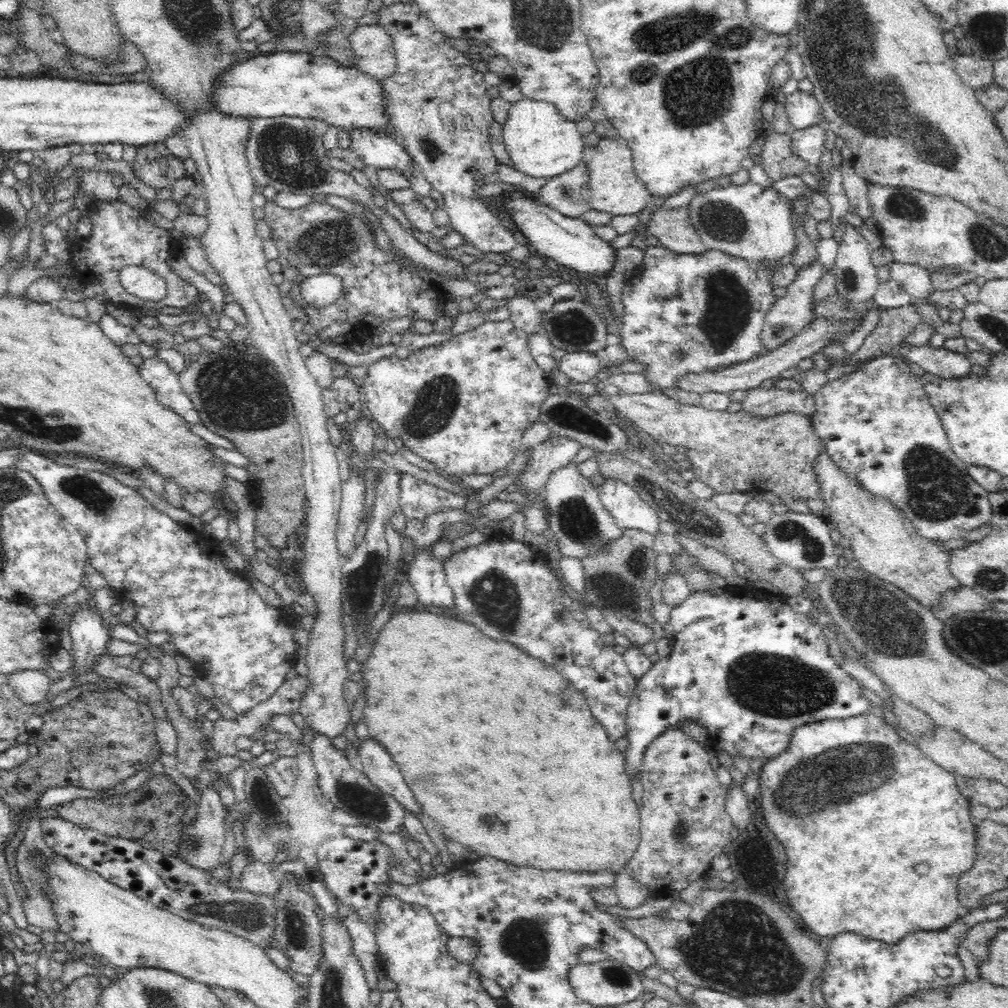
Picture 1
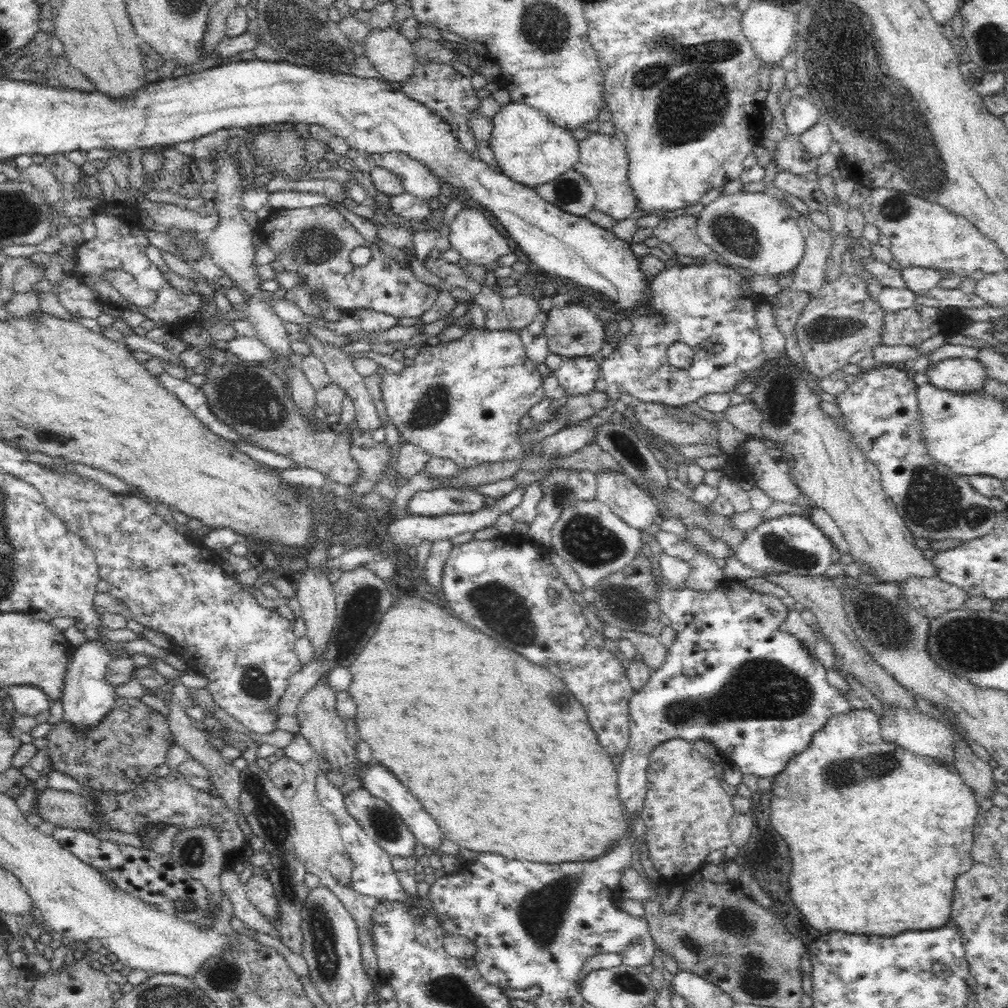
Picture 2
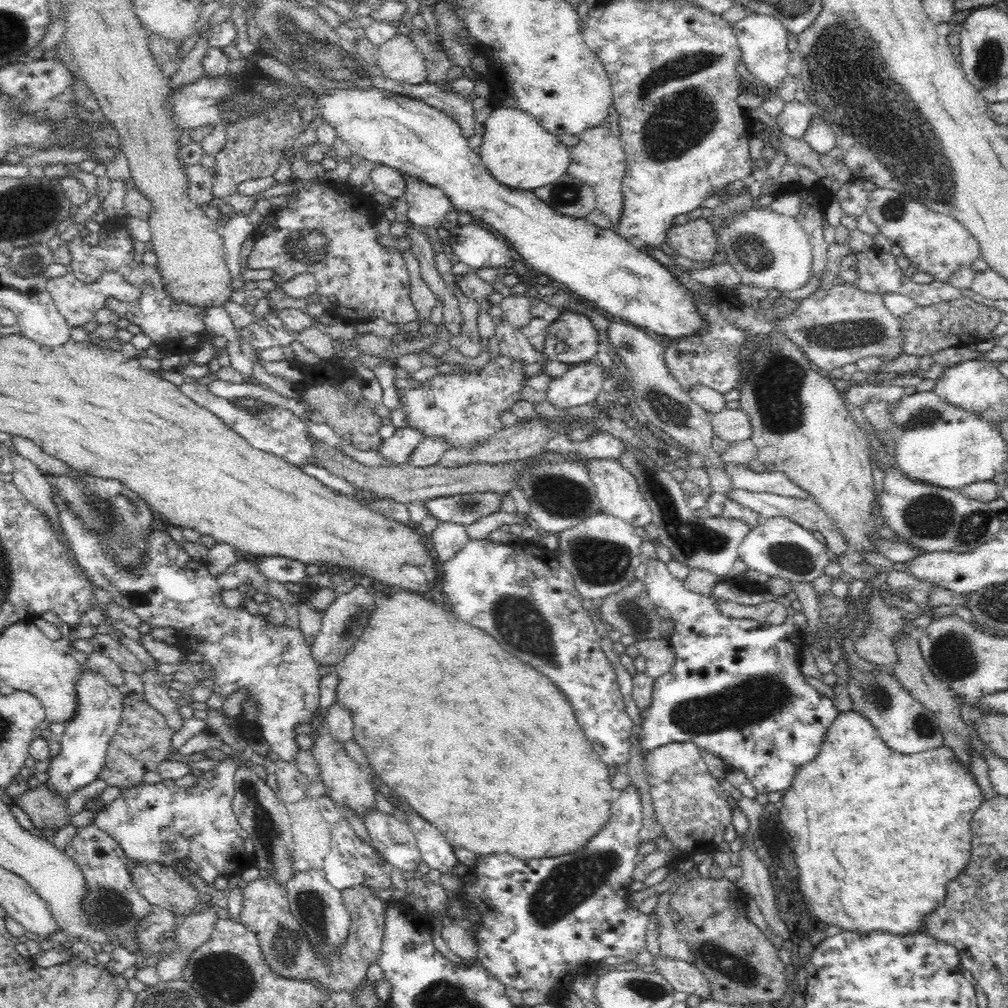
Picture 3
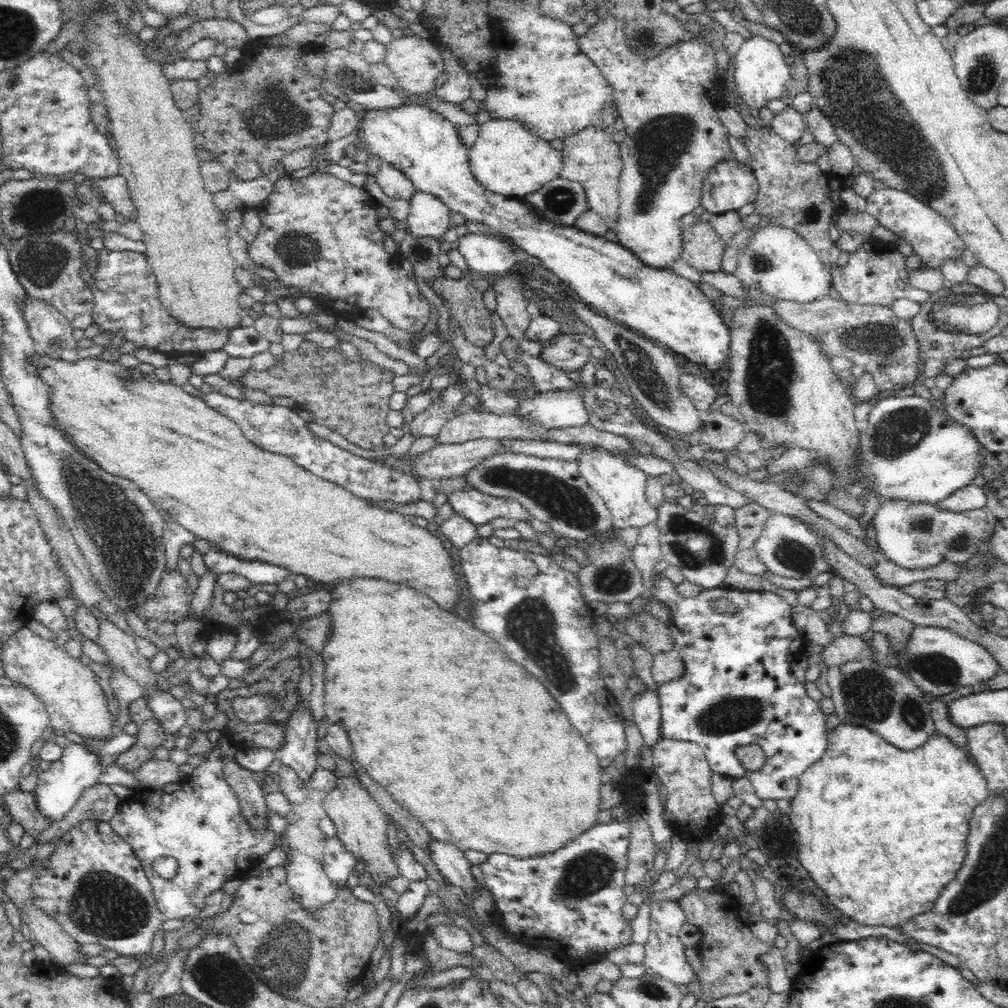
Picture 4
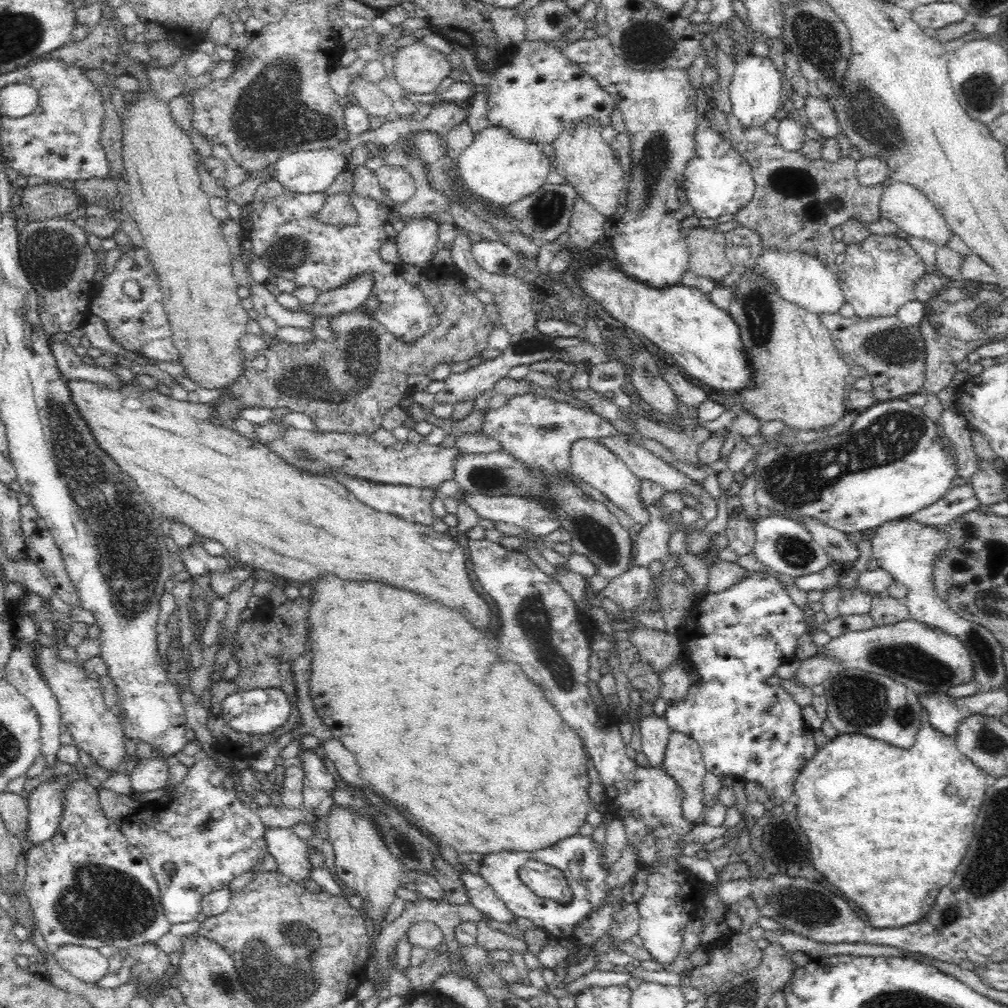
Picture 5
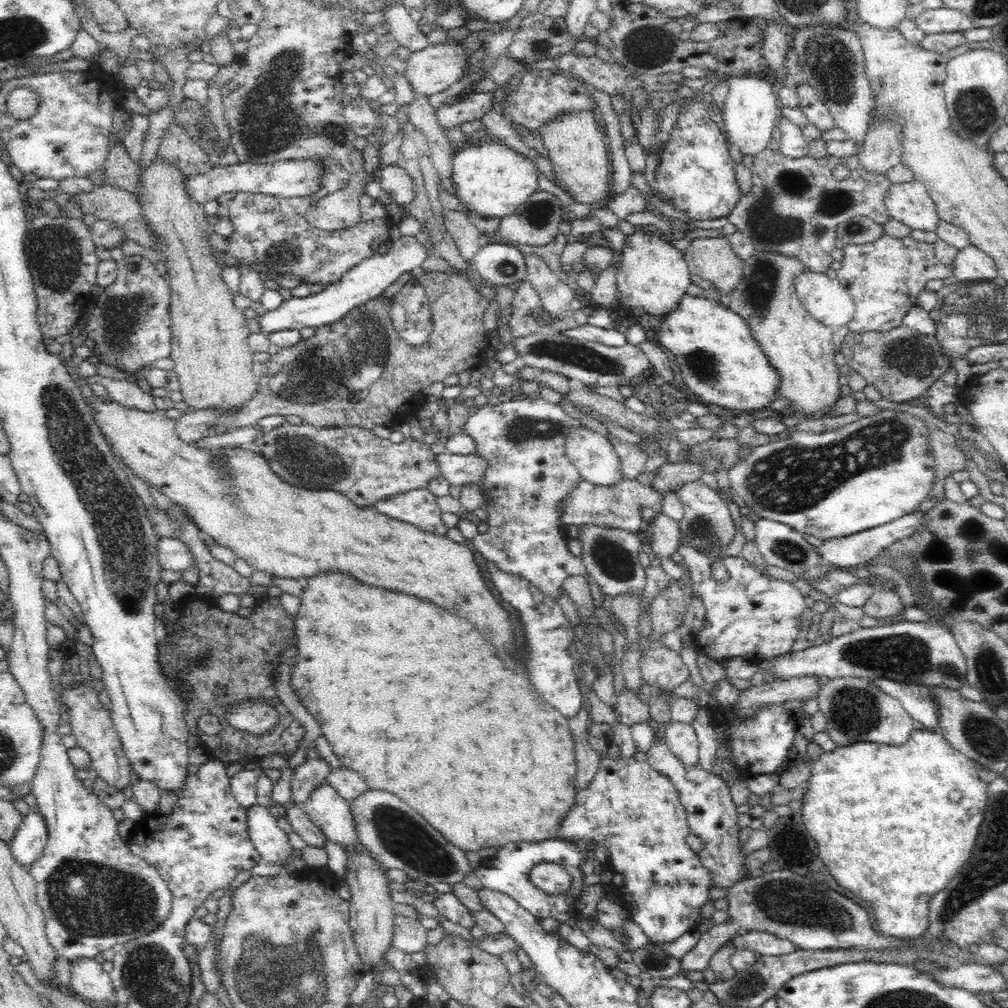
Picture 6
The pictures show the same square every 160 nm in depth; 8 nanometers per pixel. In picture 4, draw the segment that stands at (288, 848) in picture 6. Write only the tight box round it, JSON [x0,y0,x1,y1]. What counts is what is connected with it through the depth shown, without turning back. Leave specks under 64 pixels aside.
[284,849,337,910]

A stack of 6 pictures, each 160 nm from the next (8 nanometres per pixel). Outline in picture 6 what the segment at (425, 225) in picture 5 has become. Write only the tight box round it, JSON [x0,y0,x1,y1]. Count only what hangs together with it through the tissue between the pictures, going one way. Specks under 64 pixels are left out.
[257,235,429,336]

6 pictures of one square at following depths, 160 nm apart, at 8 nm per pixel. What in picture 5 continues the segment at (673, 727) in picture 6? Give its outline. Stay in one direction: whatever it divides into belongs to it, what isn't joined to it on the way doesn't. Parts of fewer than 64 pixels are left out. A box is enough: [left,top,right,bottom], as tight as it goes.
[663,732,707,824]

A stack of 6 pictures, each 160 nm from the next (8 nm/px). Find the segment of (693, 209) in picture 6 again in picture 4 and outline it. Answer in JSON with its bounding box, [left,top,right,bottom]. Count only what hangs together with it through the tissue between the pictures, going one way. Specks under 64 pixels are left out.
[700,158,758,214]

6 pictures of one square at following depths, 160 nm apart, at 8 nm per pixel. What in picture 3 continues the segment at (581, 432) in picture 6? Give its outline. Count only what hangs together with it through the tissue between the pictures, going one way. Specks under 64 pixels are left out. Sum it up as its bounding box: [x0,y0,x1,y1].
[585,458,652,527]

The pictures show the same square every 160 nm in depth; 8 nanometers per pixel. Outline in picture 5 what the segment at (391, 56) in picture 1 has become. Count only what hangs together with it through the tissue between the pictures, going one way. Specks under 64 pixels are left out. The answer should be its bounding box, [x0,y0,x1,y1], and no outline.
[393,40,450,93]

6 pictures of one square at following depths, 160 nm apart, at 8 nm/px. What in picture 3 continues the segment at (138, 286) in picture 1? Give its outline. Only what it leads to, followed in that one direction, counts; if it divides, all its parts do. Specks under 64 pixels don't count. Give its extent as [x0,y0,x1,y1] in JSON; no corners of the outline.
[45,272,141,326]

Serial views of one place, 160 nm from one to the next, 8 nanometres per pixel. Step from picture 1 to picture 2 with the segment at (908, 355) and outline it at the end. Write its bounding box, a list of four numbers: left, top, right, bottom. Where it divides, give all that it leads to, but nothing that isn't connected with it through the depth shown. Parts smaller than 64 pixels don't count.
[929,358,988,393]

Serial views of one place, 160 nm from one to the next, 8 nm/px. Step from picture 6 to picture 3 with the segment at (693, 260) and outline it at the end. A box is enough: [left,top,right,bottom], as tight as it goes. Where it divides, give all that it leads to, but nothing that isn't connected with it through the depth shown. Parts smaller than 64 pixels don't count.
[667,217,720,263]

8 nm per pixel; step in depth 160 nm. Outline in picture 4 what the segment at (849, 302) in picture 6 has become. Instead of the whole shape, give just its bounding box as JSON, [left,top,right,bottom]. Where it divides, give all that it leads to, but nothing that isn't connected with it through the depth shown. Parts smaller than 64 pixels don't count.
[735,224,832,304]

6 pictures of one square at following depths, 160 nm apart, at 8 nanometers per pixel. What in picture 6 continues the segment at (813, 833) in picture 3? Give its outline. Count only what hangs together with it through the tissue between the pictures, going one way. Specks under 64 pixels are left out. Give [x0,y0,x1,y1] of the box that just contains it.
[802,728,998,940]

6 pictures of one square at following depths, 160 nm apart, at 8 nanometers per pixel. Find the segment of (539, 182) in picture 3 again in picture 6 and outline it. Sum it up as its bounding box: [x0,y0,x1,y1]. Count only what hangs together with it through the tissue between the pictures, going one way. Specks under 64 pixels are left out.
[452,139,539,217]

